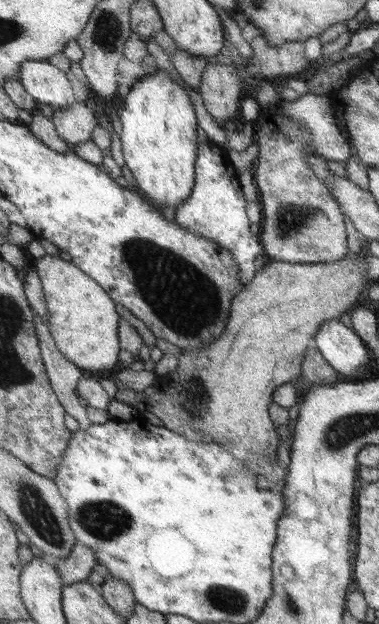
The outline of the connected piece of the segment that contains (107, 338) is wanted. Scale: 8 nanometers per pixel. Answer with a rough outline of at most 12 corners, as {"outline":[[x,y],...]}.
{"outline":[[34,261],[57,350],[119,363],[116,300],[73,261]]}

